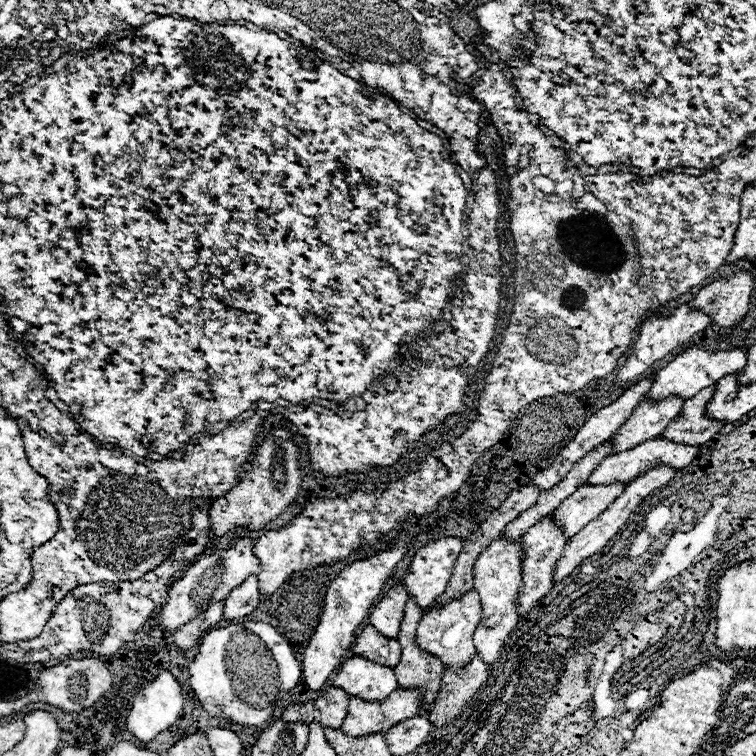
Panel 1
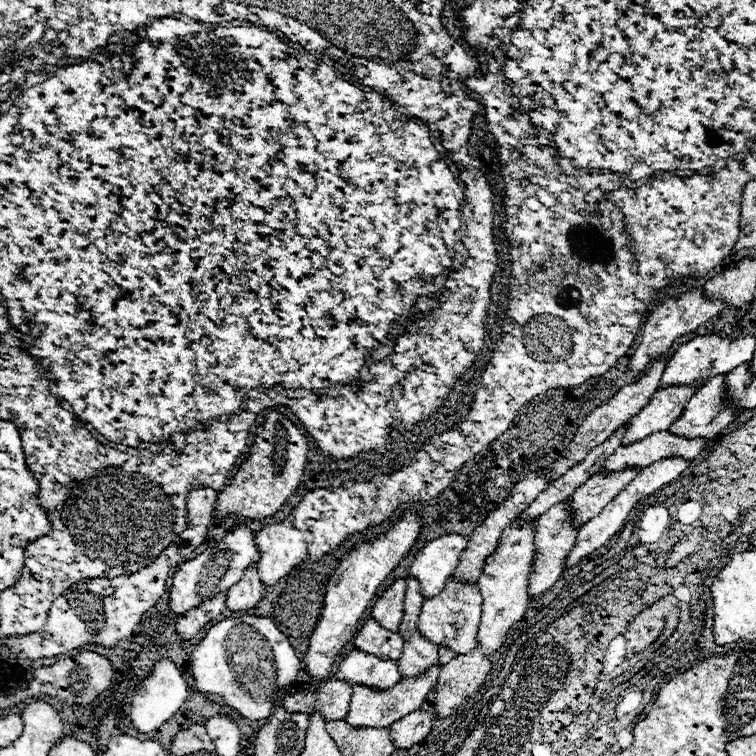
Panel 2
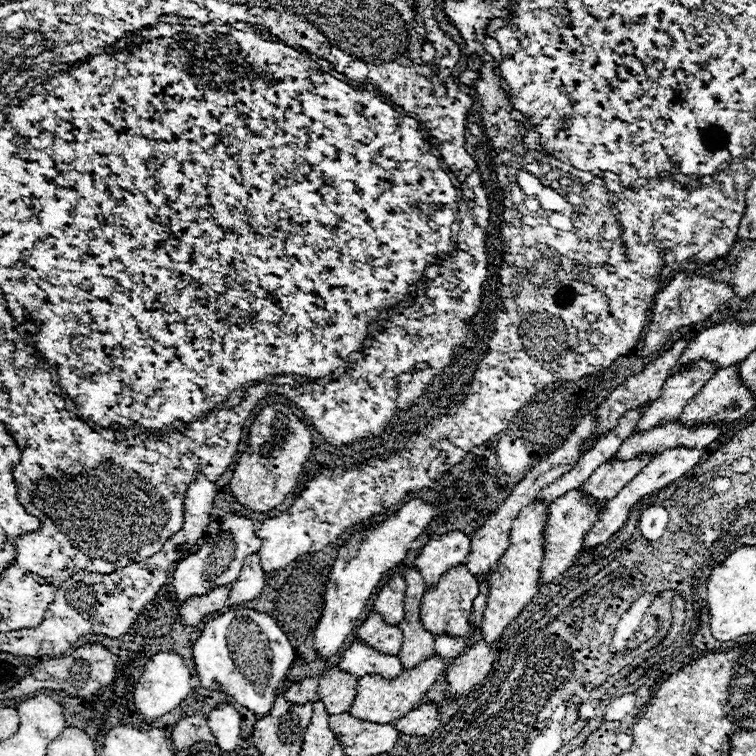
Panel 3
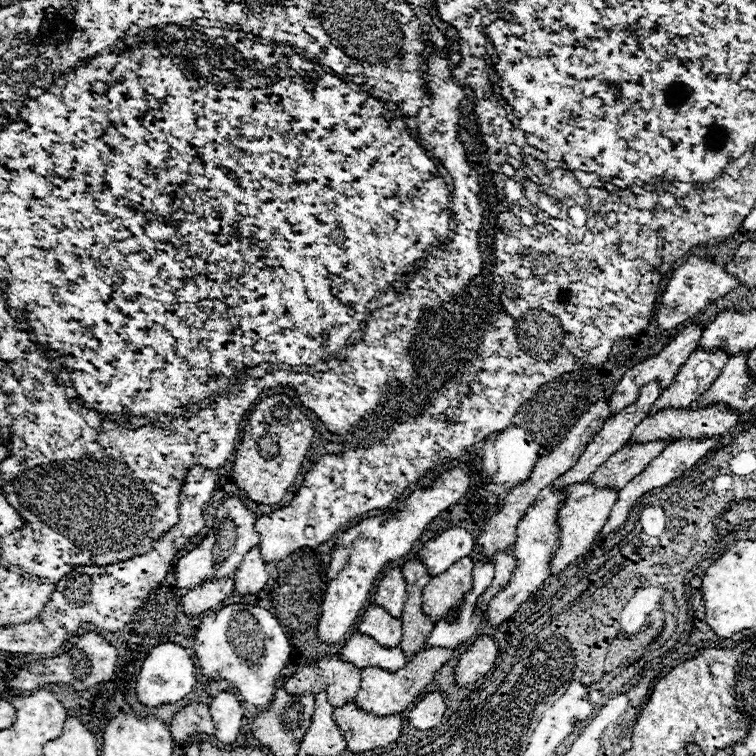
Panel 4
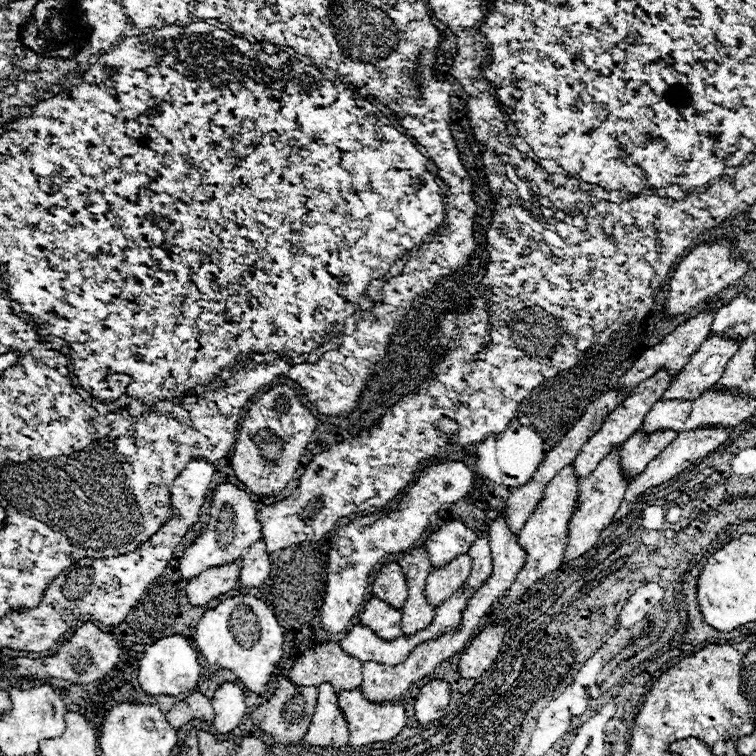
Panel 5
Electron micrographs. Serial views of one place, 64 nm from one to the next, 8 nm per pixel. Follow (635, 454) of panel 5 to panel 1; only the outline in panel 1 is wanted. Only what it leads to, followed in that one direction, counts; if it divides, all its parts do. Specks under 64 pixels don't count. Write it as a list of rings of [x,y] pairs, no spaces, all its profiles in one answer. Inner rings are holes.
[[[584,484],[574,494],[570,494],[554,512],[554,518],[560,522],[566,538],[572,538],[580,532],[590,520],[600,516],[606,506],[618,498],[626,484],[608,484],[608,486],[592,486]]]

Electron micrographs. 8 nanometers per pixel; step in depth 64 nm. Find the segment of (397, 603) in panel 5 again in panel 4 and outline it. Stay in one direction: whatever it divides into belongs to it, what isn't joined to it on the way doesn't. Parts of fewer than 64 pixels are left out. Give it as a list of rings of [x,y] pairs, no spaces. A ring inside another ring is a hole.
[[[390,568],[378,580],[374,600],[382,608],[386,608],[392,616],[402,616],[402,608],[406,602],[406,580],[404,580],[400,568]]]

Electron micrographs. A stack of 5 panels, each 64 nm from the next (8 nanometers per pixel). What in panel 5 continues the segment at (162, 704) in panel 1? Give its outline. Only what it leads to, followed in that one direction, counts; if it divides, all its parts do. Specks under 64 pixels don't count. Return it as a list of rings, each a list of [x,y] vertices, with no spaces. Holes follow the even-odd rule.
[[[172,634],[158,638],[152,646],[144,650],[144,656],[138,666],[138,682],[146,694],[158,696],[164,692],[170,694],[182,694],[196,686],[200,676],[200,662],[198,662],[198,650],[192,646],[192,642],[182,634]]]

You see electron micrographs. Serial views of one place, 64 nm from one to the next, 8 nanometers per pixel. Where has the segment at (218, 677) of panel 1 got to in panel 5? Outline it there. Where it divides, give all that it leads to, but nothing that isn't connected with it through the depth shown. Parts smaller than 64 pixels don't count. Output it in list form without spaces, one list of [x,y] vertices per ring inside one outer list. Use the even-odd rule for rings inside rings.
[[[250,594],[222,598],[214,608],[208,608],[198,622],[194,638],[212,670],[232,670],[238,682],[258,696],[266,690],[266,682],[284,654],[284,634],[276,616],[260,598]]]

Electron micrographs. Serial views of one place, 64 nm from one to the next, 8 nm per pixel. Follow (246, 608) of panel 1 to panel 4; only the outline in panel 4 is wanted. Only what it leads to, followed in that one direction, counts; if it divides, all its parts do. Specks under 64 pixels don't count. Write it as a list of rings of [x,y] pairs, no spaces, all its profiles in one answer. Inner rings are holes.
[[[254,546],[244,556],[244,560],[240,564],[240,570],[236,572],[234,594],[244,596],[244,594],[260,592],[264,588],[266,580],[268,580],[268,572],[266,572],[266,564],[264,564],[262,554],[260,554],[260,546]]]

